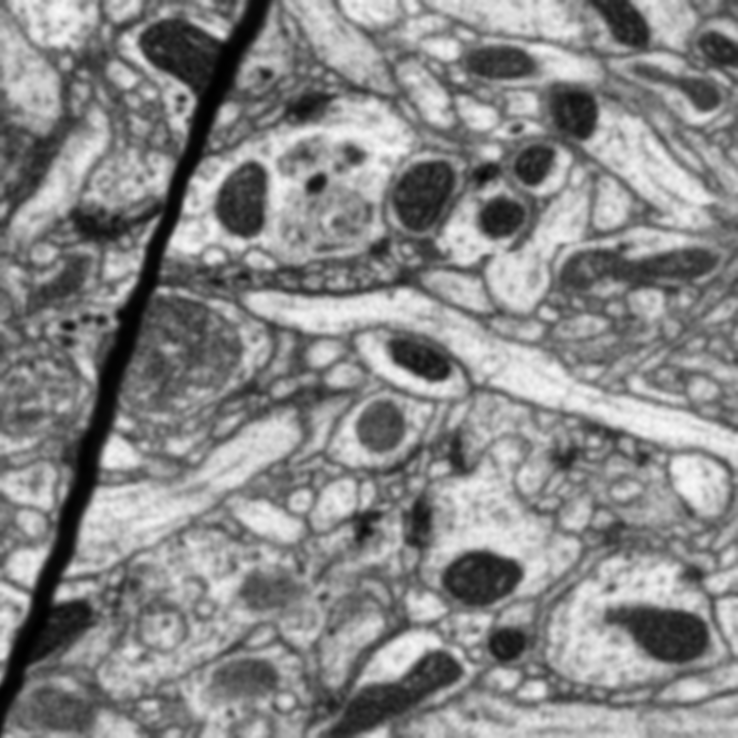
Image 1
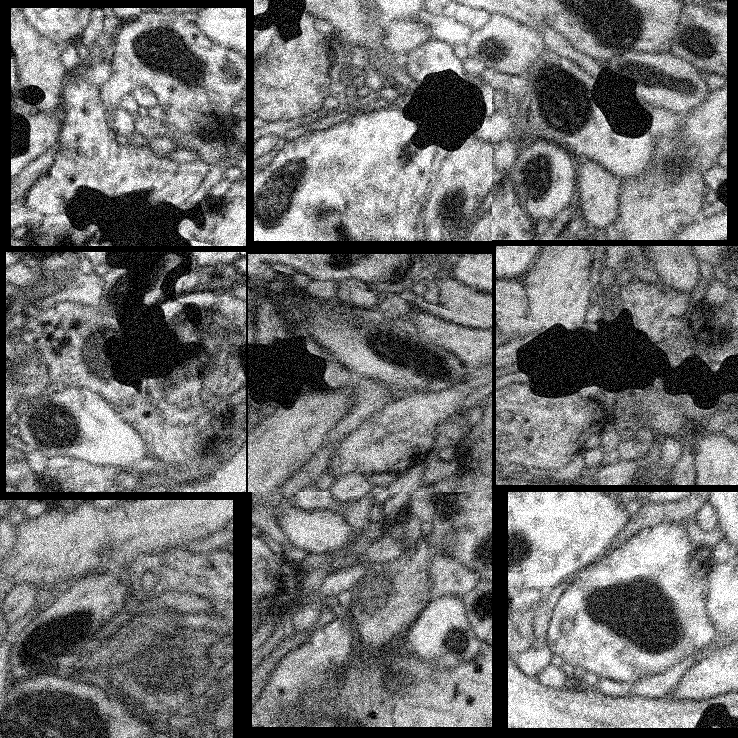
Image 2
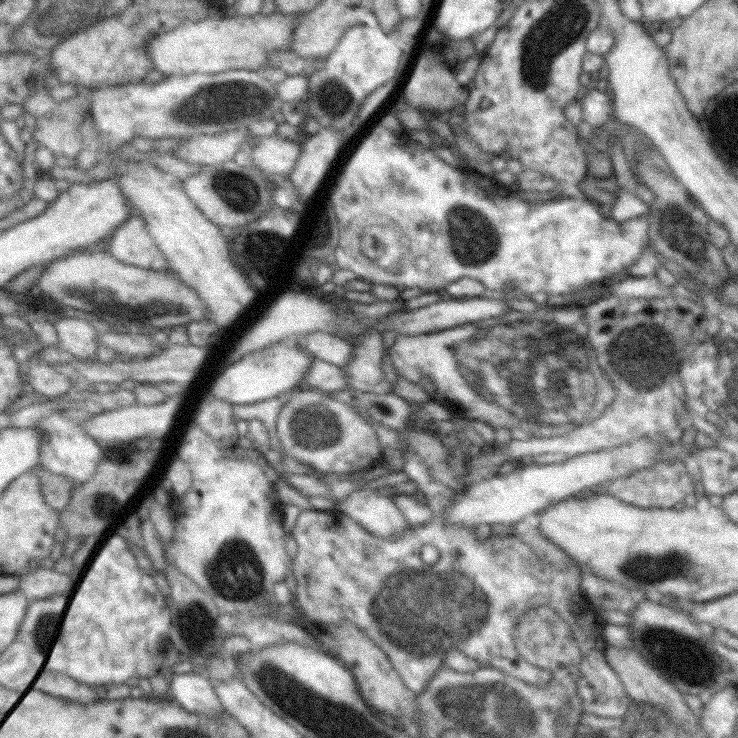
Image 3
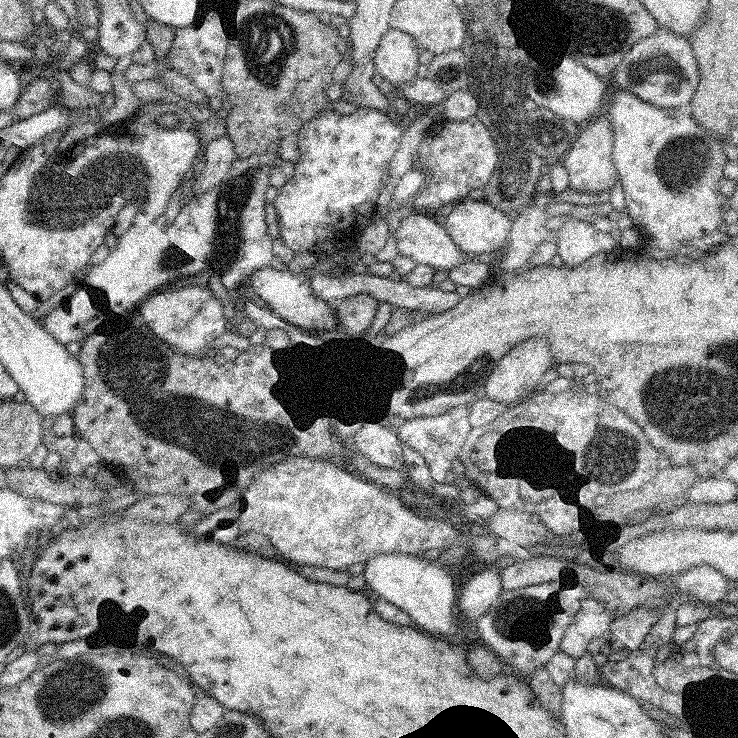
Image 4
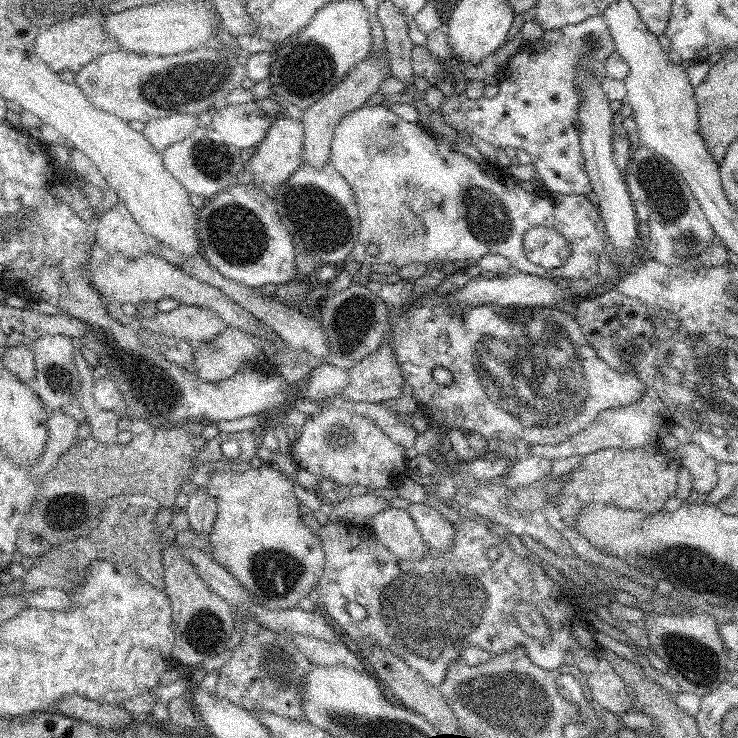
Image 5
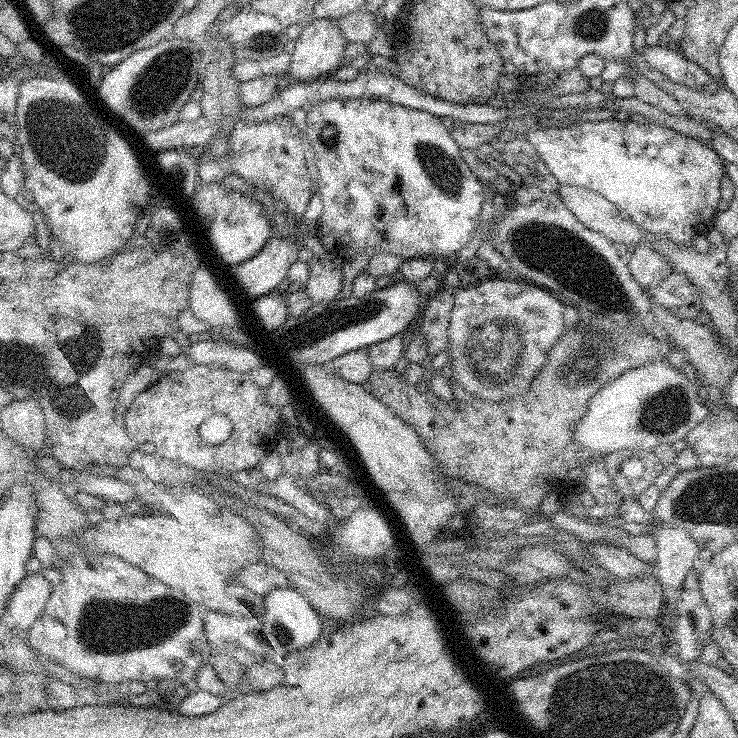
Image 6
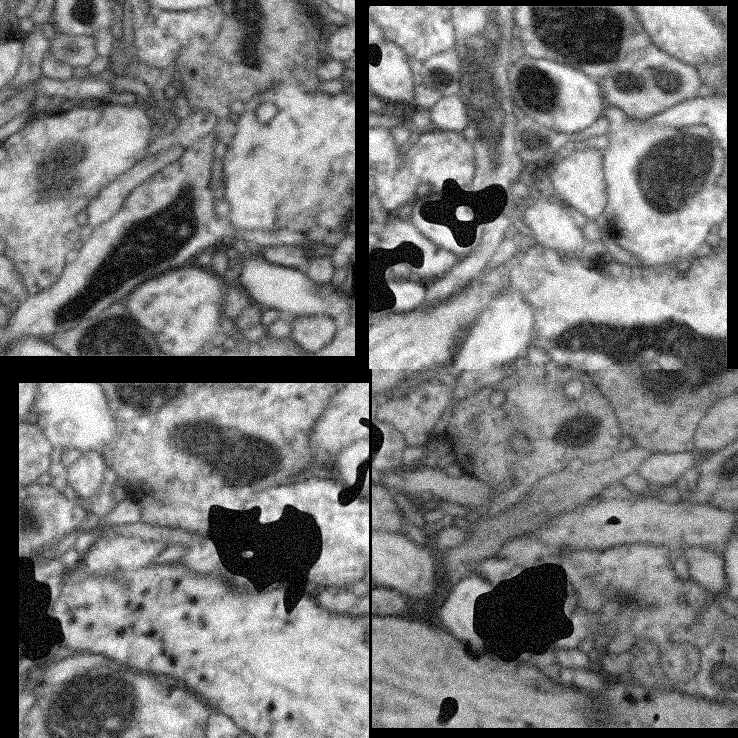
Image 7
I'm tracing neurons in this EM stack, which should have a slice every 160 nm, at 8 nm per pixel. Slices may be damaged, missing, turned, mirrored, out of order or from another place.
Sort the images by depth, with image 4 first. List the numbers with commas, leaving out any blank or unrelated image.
4, 7, 6, 2, 1, 3, 5

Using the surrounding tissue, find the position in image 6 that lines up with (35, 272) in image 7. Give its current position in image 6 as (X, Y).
(670, 278)

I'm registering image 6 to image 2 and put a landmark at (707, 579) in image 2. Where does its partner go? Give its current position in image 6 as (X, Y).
(37, 593)

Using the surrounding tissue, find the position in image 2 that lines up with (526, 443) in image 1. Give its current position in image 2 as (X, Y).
(542, 423)

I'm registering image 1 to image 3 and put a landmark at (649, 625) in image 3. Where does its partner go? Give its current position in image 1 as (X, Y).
(56, 611)

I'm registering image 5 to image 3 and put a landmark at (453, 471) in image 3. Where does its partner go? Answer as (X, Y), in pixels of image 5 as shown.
(452, 479)

